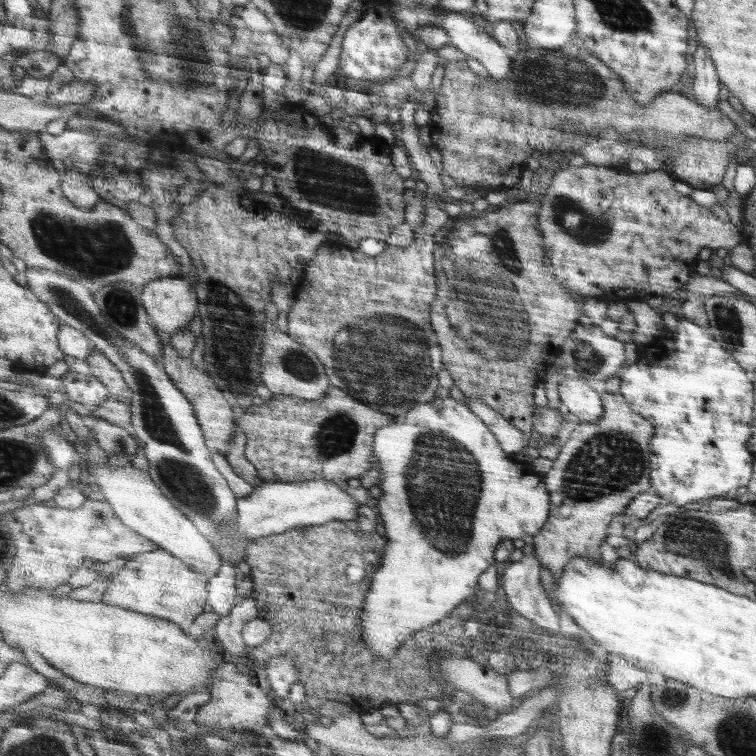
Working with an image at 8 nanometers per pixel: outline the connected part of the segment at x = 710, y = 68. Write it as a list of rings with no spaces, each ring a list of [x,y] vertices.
[[[698,44],[692,62],[694,63],[694,71],[691,73],[692,78],[690,79],[691,98],[708,109],[718,108],[720,82],[718,82],[718,76],[714,72],[714,64],[710,60],[708,50]]]

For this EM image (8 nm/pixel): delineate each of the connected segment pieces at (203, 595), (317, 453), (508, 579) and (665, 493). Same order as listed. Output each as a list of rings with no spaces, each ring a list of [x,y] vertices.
[[[165,548],[147,552],[130,558],[126,568],[114,575],[103,601],[118,607],[128,608],[146,615],[162,617],[179,624],[190,632],[192,621],[203,614],[207,602],[206,575],[197,573],[188,563],[175,557]]]
[[[332,386],[331,391],[321,400],[303,400],[296,396],[274,395],[261,405],[251,405],[241,411],[236,419],[238,428],[246,435],[246,459],[256,467],[266,483],[274,481],[304,482],[326,479],[344,484],[350,478],[359,478],[379,464],[374,455],[372,442],[378,428],[392,424],[394,418],[380,410],[372,410],[358,400]]]
[[[532,554],[524,555],[519,562],[513,562],[504,570],[502,576],[502,588],[512,609],[524,618],[530,620],[538,628],[541,628],[552,636],[559,635],[560,622],[558,613],[552,609],[551,600],[546,597],[544,588],[540,582],[540,562]]]
[[[679,317],[678,334],[676,336],[663,334],[650,342],[650,344],[641,346],[640,352],[642,354],[640,354],[638,362],[632,364],[632,366],[626,365],[622,368],[619,393],[626,398],[628,404],[631,404],[633,410],[640,413],[640,416],[647,417],[655,426],[655,436],[651,440],[649,457],[651,464],[651,487],[656,490],[656,494],[662,498],[664,503],[668,502],[676,504],[676,506],[688,504],[688,502],[694,502],[694,500],[724,496],[730,490],[738,490],[742,486],[747,486],[752,478],[752,460],[754,458],[752,458],[752,454],[746,448],[748,440],[752,438],[752,426],[748,424],[748,420],[752,420],[752,406],[755,406],[755,402],[752,402],[752,384],[746,380],[744,368],[738,364],[731,354],[728,354],[727,350],[724,350],[723,346],[716,342],[714,336],[710,336],[706,332],[708,331],[702,329],[694,321]]]

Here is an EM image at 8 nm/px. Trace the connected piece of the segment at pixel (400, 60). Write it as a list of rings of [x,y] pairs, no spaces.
[[[372,3],[365,9],[363,17],[353,23],[346,31],[342,40],[342,51],[339,57],[339,70],[342,74],[355,79],[376,82],[396,79],[398,68],[408,60],[408,46],[400,36],[400,28],[386,7]]]

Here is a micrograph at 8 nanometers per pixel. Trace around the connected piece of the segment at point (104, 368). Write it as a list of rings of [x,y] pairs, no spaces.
[[[96,350],[94,355],[88,358],[91,374],[97,376],[100,381],[106,384],[111,396],[117,397],[122,403],[132,405],[135,402],[132,388],[125,382],[125,376],[116,364],[113,364],[107,355]]]

